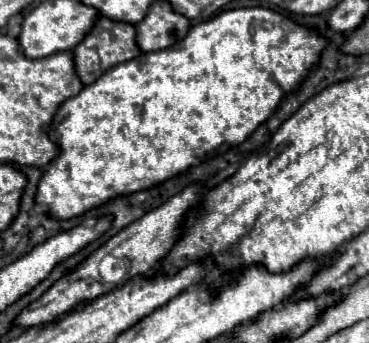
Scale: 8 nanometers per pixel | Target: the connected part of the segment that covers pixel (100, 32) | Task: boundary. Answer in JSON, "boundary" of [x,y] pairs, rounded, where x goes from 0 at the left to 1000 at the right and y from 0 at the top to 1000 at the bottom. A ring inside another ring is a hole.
{"boundary":[[[271,50],[260,61],[260,73],[249,79],[249,90],[228,108],[228,120],[217,131],[206,131],[201,184],[206,184],[206,207],[211,207],[211,224],[222,230],[222,242],[244,248],[244,242],[266,236],[293,201],[304,201],[336,178],[352,178],[374,160],[385,160],[385,149],[369,125],[363,73],[347,73],[336,61],[304,61],[293,50]]]}

